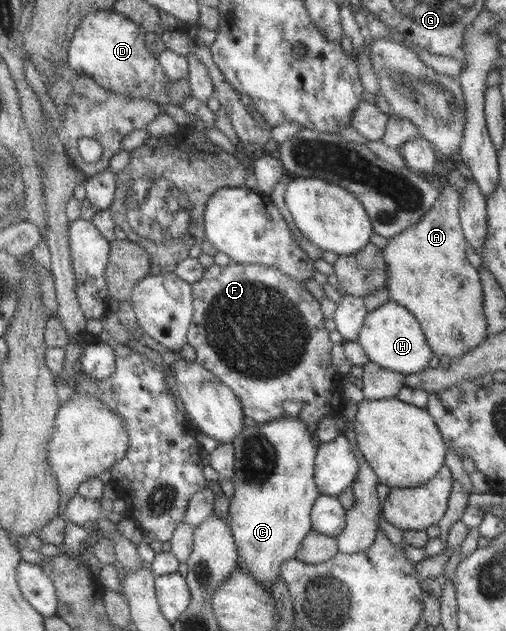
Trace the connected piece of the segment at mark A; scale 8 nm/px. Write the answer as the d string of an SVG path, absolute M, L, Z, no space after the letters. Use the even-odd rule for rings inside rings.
M455 176L422 219L388 238L381 250L389 298L416 317L434 355L451 359L466 354L487 337L478 269L468 263L464 253L467 242L457 214L459 181Z

